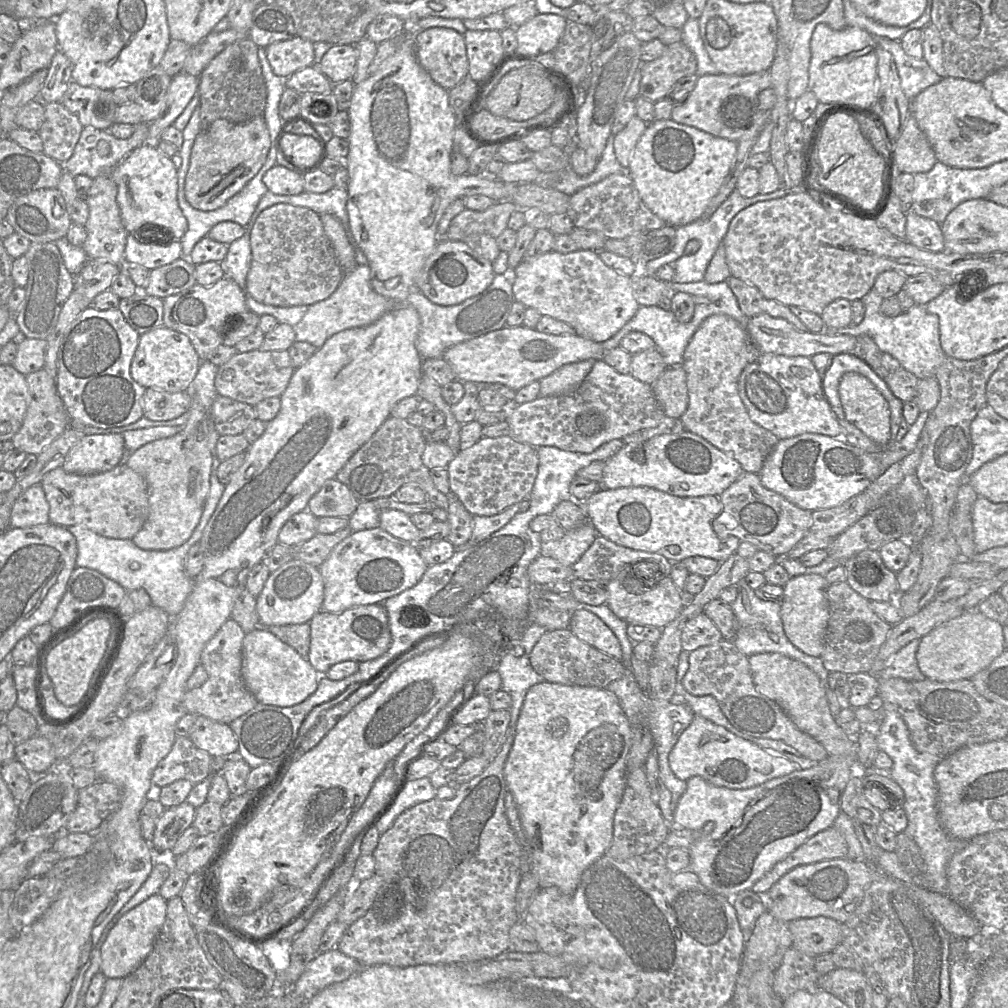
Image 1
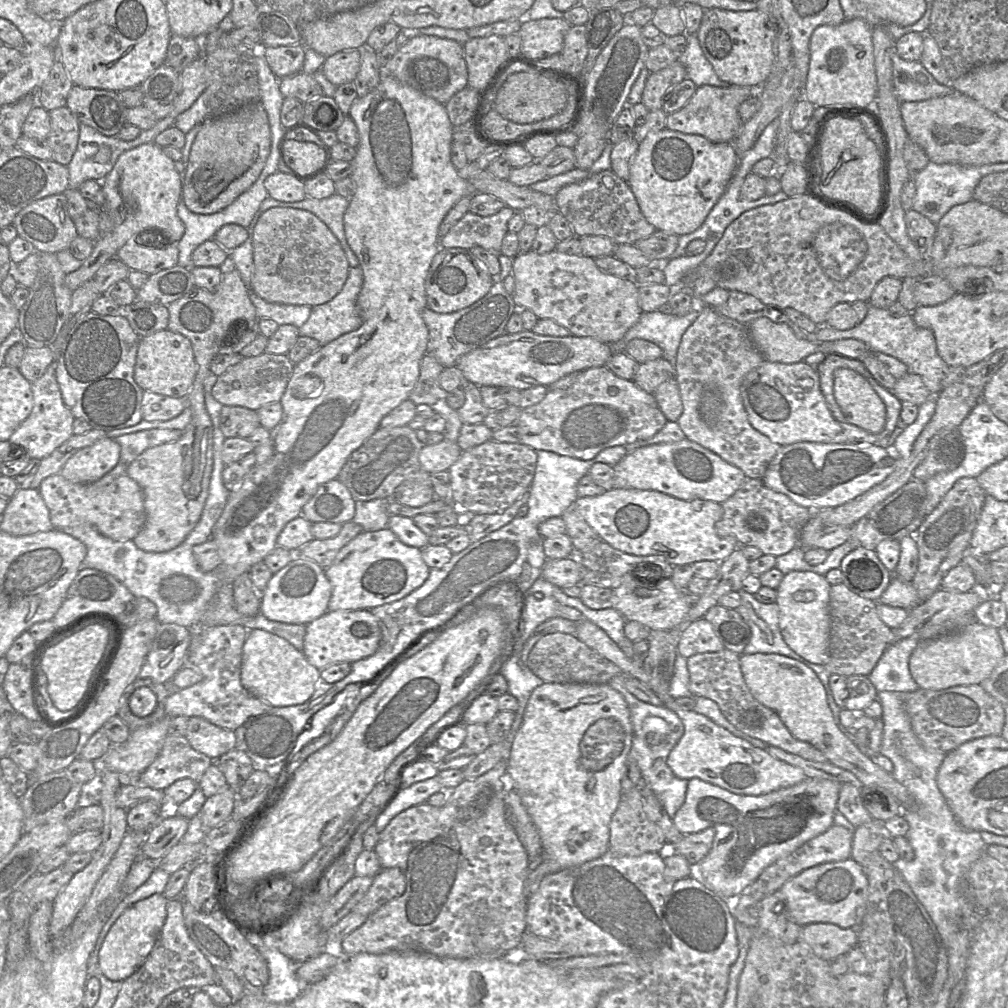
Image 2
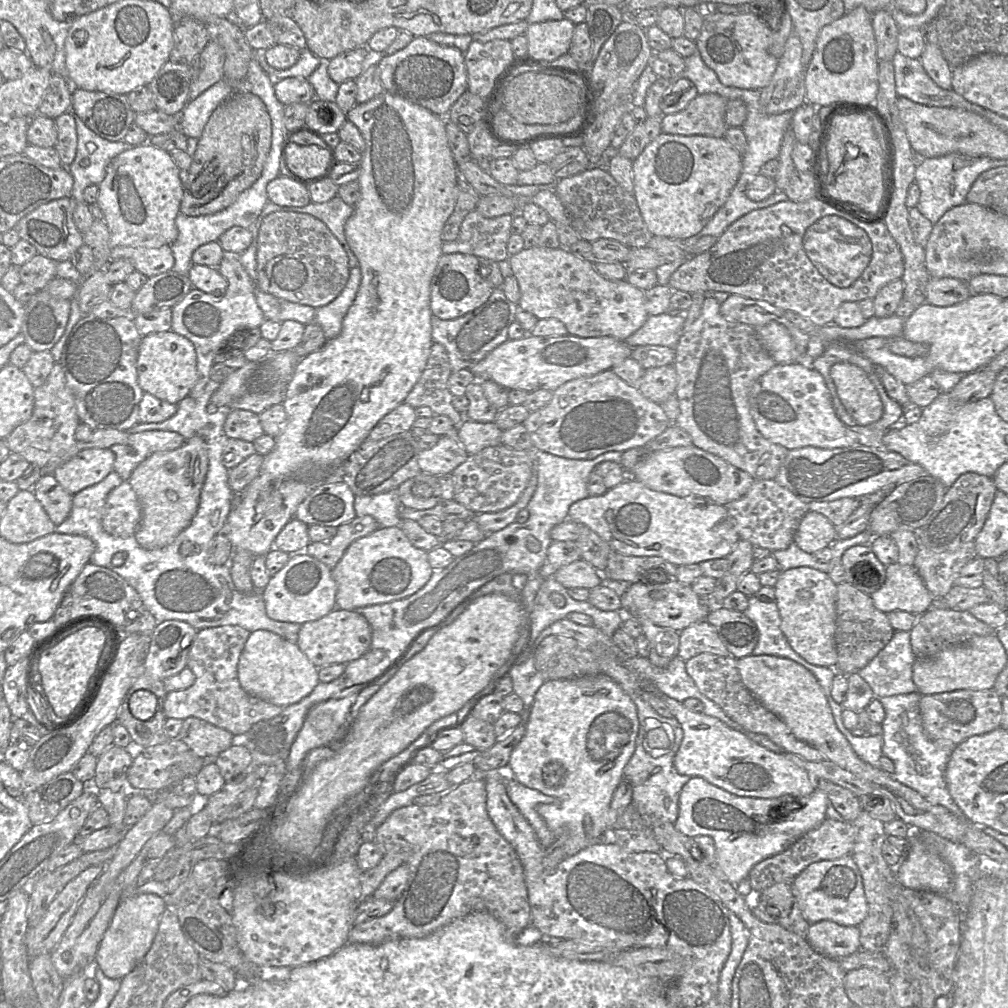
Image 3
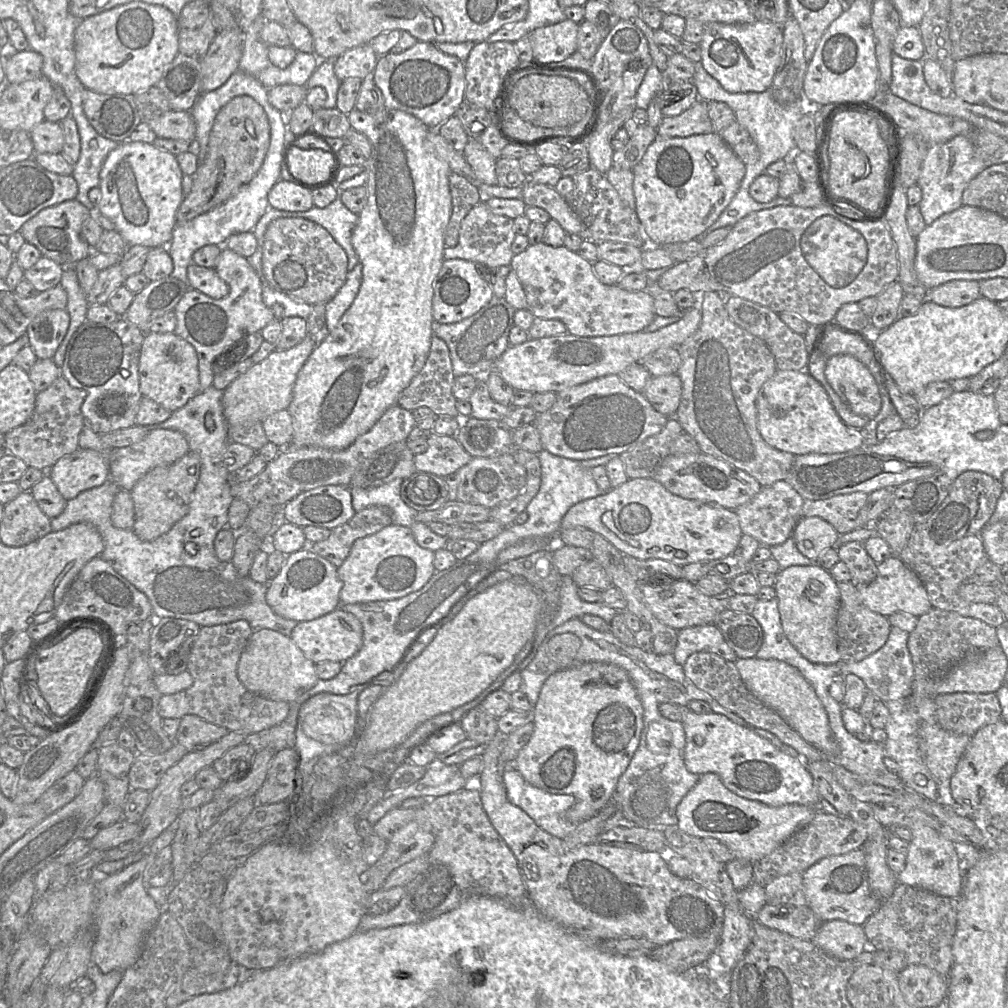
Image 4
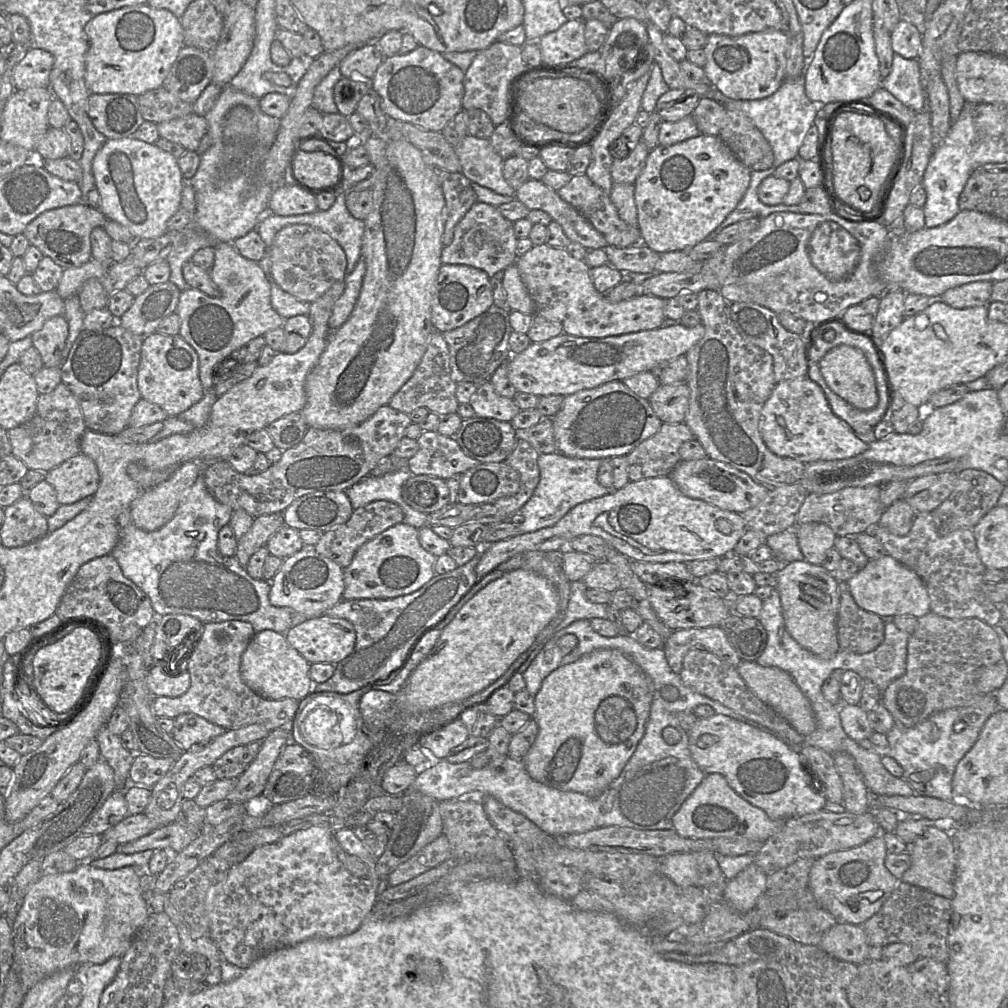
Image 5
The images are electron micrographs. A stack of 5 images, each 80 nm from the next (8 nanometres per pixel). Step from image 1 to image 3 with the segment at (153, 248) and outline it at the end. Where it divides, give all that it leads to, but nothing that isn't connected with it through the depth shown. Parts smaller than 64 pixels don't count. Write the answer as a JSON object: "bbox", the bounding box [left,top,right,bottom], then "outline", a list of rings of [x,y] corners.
{"bbox":[109,245,175,278],"outline":[[[171,245],[159,248],[117,246],[111,250],[109,261],[118,259],[129,260],[136,271],[148,278],[172,270],[175,264]]]}

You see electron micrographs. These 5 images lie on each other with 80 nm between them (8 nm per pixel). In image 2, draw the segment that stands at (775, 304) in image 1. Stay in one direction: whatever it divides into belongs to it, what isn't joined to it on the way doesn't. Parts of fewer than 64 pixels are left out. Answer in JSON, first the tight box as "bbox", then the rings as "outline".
{"bbox":[716,291,814,340],"outline":[[[729,291],[727,302],[716,310],[723,316],[749,325],[760,317],[767,317],[775,323],[787,324],[800,339],[814,340],[814,333],[808,333],[792,322],[784,309],[764,304],[756,297],[740,291]]]}

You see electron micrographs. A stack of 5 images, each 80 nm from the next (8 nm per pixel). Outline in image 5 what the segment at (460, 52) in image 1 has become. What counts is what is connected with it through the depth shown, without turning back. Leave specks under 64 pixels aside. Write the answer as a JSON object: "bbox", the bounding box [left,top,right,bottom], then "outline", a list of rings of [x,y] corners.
{"bbox":[370,45,464,132],"outline":[[[419,45],[410,52],[385,57],[370,79],[370,86],[380,96],[381,109],[389,119],[440,132],[462,109],[464,74],[440,52]]]}

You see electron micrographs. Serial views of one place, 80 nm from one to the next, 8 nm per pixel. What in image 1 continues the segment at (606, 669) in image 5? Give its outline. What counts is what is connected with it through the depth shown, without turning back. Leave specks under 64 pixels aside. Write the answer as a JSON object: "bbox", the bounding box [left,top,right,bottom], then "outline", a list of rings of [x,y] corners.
{"bbox":[504,681,631,894],"outline":[[[543,681],[533,685],[526,693],[516,724],[512,748],[504,766],[507,791],[513,795],[519,812],[521,825],[526,837],[530,869],[535,874],[539,887],[556,887],[564,894],[572,894],[582,873],[605,855],[611,845],[614,832],[614,816],[621,802],[627,776],[627,757],[631,747],[631,726],[623,712],[617,696],[606,688],[569,686]]]}

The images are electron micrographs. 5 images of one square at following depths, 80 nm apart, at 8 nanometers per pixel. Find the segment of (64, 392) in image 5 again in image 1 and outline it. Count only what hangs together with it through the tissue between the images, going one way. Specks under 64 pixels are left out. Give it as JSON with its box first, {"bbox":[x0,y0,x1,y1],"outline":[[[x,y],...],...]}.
{"bbox":[11,368,71,455],"outline":[[[45,368],[26,375],[26,382],[29,390],[28,408],[23,423],[11,439],[11,442],[13,443],[15,451],[39,455],[70,427],[71,419],[57,392],[56,379]]]}

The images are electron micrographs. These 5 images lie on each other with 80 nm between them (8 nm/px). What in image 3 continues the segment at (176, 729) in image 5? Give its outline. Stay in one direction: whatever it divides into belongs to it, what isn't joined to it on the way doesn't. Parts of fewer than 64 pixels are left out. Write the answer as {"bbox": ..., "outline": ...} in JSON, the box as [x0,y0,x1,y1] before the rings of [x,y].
{"bbox":[177,717,234,759],"outline":[[[189,717],[183,725],[177,739],[182,740],[199,757],[214,759],[220,752],[233,743],[234,735],[204,720]]]}

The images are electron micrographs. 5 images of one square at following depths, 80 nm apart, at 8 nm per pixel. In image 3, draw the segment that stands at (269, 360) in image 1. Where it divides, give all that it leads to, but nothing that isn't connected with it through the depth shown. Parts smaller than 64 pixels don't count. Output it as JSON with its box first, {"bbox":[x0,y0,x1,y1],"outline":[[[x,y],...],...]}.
{"bbox":[209,361,285,415],"outline":[[[247,361],[220,384],[209,403],[217,407],[228,406],[231,410],[248,410],[258,415],[273,405],[281,404],[285,397],[285,388],[284,381],[279,381],[278,374],[267,362]]]}

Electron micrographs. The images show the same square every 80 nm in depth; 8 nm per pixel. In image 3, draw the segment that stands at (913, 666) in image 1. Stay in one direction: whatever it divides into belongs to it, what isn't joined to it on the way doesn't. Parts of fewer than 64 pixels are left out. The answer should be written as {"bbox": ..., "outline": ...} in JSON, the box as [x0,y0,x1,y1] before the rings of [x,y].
{"bbox":[857,631,918,698],"outline":[[[895,631],[888,644],[857,673],[869,684],[875,698],[918,690],[912,679],[915,655],[910,633]]]}

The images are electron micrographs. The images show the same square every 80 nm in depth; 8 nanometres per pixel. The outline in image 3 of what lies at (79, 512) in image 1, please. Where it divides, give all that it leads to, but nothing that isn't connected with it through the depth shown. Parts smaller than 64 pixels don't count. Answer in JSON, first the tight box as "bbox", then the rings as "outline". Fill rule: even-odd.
{"bbox":[32,473,142,536],"outline":[[[44,473],[32,490],[55,526],[65,521],[71,512],[73,495],[59,484],[52,473]],[[129,481],[111,490],[102,508],[102,527],[110,535],[133,536],[142,519],[141,503]]]}

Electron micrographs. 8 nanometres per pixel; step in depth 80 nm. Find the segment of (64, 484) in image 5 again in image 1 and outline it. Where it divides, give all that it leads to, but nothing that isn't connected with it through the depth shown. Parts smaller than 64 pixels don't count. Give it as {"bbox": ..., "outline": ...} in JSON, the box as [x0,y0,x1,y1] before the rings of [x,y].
{"bbox":[62,433,126,474],"outline":[[[120,433],[84,435],[68,452],[62,468],[69,473],[92,474],[113,469],[126,459]]]}

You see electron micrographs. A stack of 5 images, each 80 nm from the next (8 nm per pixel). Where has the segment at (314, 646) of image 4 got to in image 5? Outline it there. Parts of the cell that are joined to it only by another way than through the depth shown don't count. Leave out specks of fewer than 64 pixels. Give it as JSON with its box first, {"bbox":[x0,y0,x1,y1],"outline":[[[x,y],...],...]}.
{"bbox":[285,615,356,665],"outline":[[[322,615],[290,628],[285,638],[308,663],[336,665],[353,652],[356,632],[348,620]]]}

